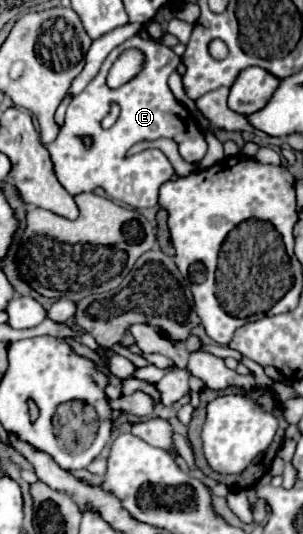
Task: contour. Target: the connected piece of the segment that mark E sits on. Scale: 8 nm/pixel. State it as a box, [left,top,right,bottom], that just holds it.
[48,36,206,208]

